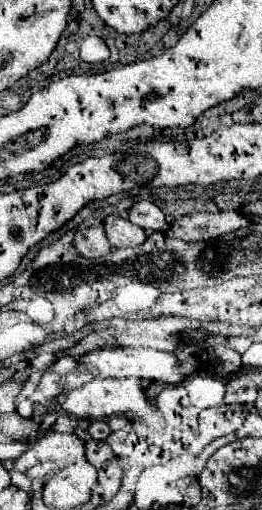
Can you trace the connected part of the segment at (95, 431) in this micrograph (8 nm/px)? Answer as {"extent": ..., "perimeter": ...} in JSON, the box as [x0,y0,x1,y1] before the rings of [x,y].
{"extent":[88,420,112,440],"perimeter":[[[96,420],[96,422],[88,428],[88,432],[90,432],[90,436],[92,436],[94,440],[106,440],[112,430],[110,430],[110,426],[108,426],[106,420]]]}

